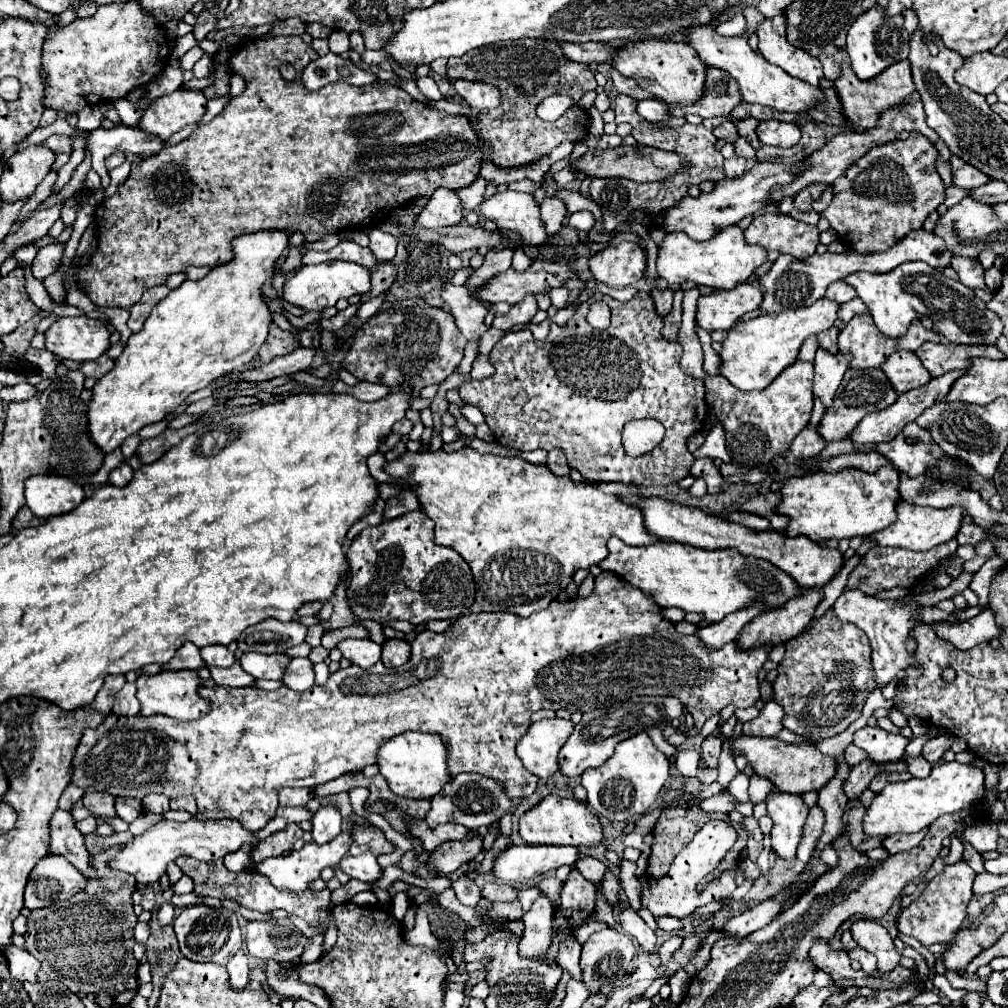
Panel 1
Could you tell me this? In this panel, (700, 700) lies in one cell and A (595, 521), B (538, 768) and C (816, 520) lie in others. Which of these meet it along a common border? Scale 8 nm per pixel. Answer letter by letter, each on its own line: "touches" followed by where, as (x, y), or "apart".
A: touches (512, 612)
B: touches (520, 759)
C: apart

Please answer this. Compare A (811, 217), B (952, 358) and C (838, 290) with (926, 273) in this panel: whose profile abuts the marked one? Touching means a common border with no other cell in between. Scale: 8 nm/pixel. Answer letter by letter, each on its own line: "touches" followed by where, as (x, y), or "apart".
A: apart
B: touches (971, 344)
C: touches (852, 286)

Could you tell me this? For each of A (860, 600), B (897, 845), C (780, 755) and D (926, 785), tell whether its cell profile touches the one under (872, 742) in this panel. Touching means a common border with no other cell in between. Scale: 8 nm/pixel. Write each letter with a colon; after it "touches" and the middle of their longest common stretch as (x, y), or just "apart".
A: touches (857, 730)
B: apart
C: apart
D: apart

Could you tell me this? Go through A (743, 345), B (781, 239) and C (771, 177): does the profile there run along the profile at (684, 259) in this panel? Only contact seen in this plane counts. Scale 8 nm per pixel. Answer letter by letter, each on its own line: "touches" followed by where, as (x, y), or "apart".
A: apart
B: touches (754, 245)
C: touches (701, 240)

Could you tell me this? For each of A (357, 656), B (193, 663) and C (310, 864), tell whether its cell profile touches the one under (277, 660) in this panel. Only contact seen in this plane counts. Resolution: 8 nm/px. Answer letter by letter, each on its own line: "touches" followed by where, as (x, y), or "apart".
A: apart
B: apart
C: apart

